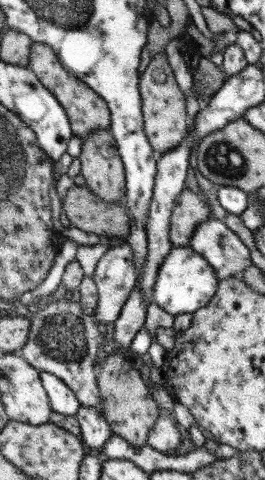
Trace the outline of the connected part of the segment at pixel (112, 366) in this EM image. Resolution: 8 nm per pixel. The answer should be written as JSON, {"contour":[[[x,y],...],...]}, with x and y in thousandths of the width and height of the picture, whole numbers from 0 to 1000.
{"contour":[[[404,738],[396,754],[366,758],[362,775],[385,829],[377,852],[419,900],[509,931],[555,925],[558,904],[589,879],[596,850],[585,850],[585,838],[562,829],[525,779],[494,767],[494,754],[457,742]]]}

